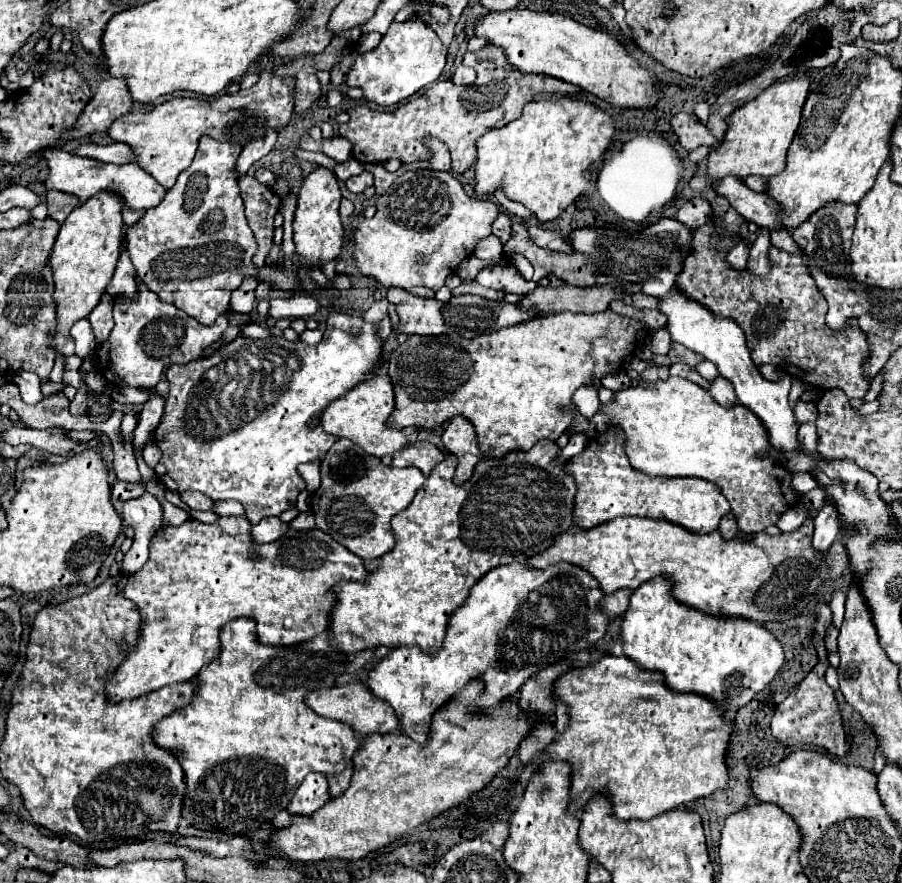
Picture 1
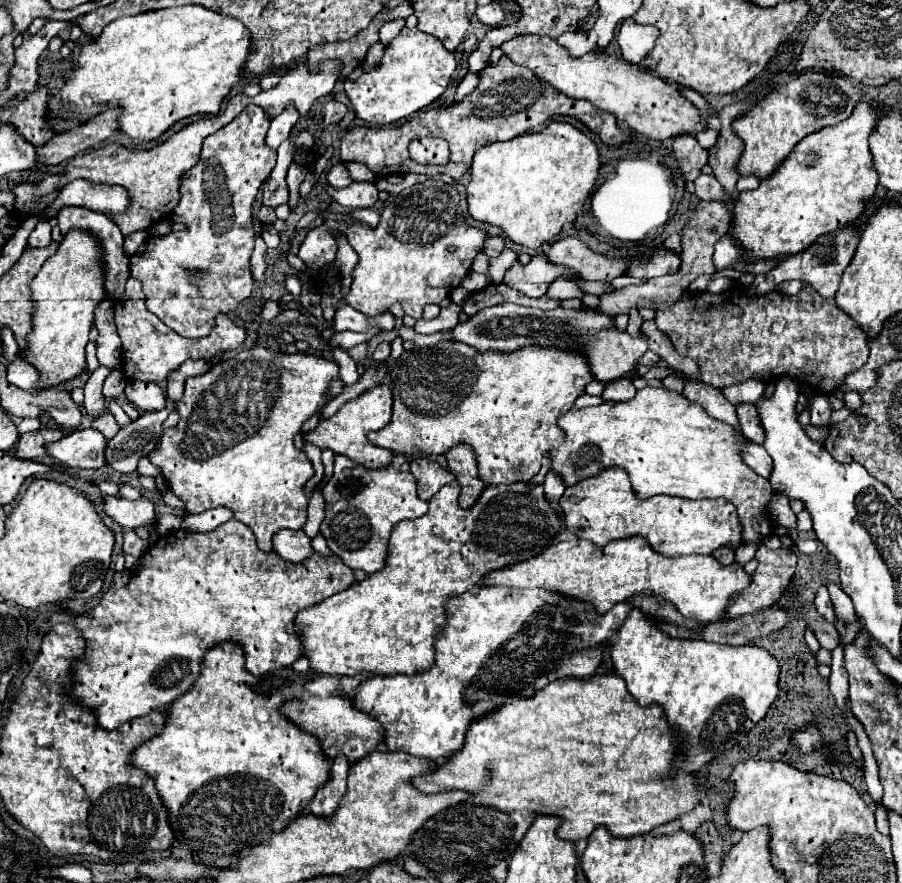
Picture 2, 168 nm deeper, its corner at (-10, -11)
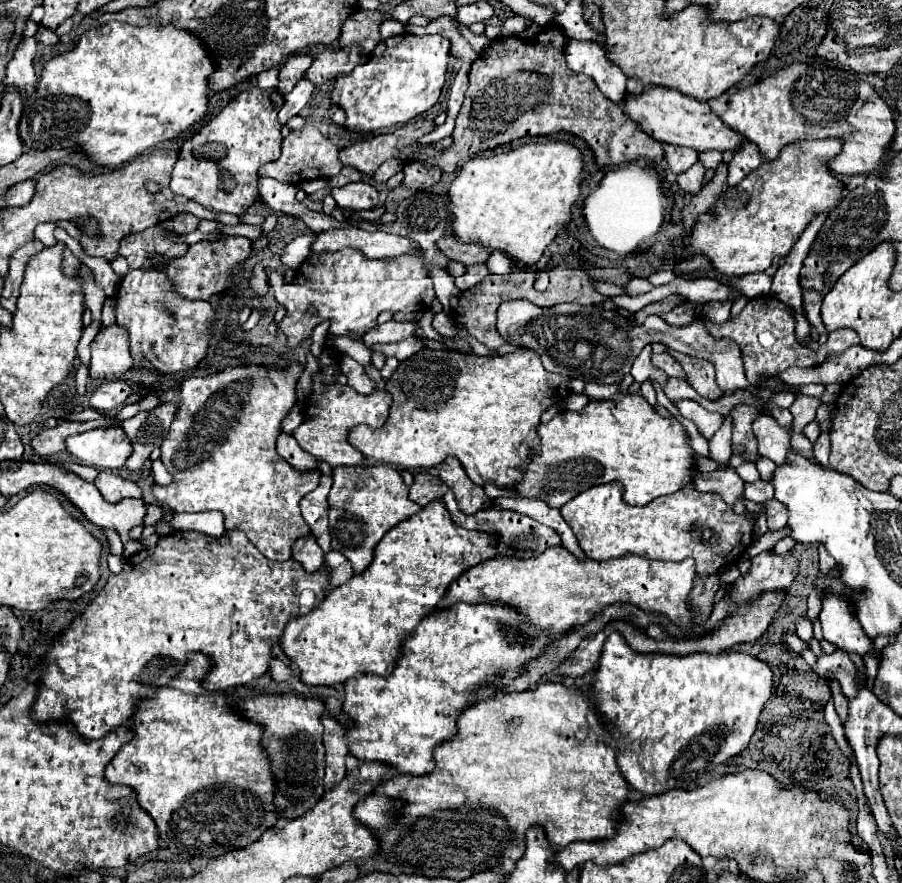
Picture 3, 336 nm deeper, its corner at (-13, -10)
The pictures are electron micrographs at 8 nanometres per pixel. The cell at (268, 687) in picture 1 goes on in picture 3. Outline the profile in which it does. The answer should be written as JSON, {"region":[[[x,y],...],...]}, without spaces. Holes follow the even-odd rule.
{"region":[[[188,655],[188,663],[178,679],[136,707],[132,725],[136,737],[116,753],[106,769],[106,779],[110,783],[136,789],[140,807],[154,817],[160,839],[166,843],[170,853],[190,863],[196,859],[210,861],[228,851],[242,849],[260,839],[260,835],[278,821],[274,805],[276,781],[266,749],[262,747],[264,727],[240,715],[234,707],[236,701],[226,695],[226,691],[208,691],[204,687],[204,677],[210,669],[212,659],[208,655]]]}

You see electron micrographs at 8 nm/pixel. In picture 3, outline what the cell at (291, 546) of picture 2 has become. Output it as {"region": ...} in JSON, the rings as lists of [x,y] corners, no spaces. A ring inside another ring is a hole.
{"region":[[[312,535],[300,537],[292,545],[292,559],[298,561],[306,571],[318,571],[324,565],[322,549],[320,549],[320,545],[316,543],[316,539]]]}

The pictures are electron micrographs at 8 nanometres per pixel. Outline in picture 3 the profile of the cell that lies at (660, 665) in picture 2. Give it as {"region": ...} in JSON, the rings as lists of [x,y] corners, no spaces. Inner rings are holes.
{"region":[[[618,631],[610,633],[604,649],[602,649],[602,657],[598,661],[598,673],[596,673],[596,681],[592,685],[592,701],[596,703],[596,711],[606,719],[608,725],[612,725],[616,731],[620,731],[620,737],[624,739],[624,745],[620,747],[620,755],[618,755],[618,765],[622,775],[626,777],[626,781],[630,783],[630,787],[634,787],[636,791],[642,791],[644,795],[658,795],[676,787],[690,787],[696,779],[700,779],[704,773],[708,773],[710,769],[714,769],[716,765],[724,763],[726,759],[738,755],[750,741],[756,725],[758,725],[758,717],[766,705],[766,701],[770,699],[772,693],[772,669],[766,661],[760,661],[748,653],[738,653],[738,651],[728,651],[728,653],[690,653],[690,655],[668,655],[668,653],[638,653],[634,651],[628,641],[624,639],[624,635],[620,635]]]}

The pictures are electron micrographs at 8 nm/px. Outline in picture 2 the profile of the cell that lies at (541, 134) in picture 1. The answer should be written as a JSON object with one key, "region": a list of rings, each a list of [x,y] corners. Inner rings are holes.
{"region":[[[551,122],[539,132],[487,144],[475,152],[471,162],[471,182],[467,184],[469,214],[477,222],[499,226],[511,242],[539,250],[543,242],[553,240],[567,222],[575,220],[577,212],[595,190],[599,168],[601,162],[595,142],[567,122]]]}

